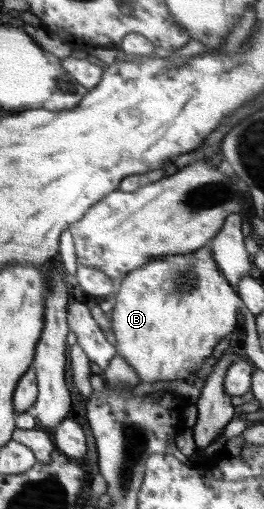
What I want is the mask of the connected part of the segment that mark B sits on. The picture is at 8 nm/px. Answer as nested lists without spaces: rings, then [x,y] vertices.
[[[207,242],[203,245],[201,249],[197,249],[194,252],[188,254],[170,254],[170,256],[160,256],[159,258],[154,258],[151,262],[148,262],[142,268],[139,268],[131,273],[127,273],[126,277],[123,279],[123,284],[117,289],[117,295],[114,299],[114,305],[111,315],[112,320],[112,331],[113,336],[117,339],[115,347],[118,348],[119,356],[123,357],[129,366],[135,369],[137,377],[139,377],[139,383],[141,384],[153,384],[156,381],[186,381],[190,379],[193,374],[196,374],[201,367],[205,358],[209,358],[213,354],[213,348],[215,344],[235,328],[235,322],[237,322],[237,310],[243,309],[243,301],[241,296],[237,296],[229,282],[225,278],[223,272],[218,267],[216,260],[213,255],[213,246]]]

